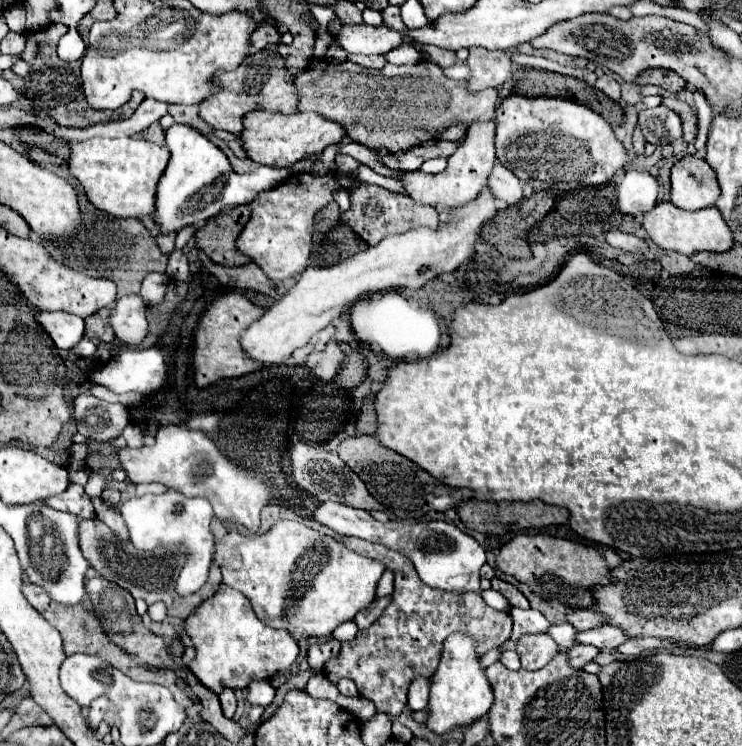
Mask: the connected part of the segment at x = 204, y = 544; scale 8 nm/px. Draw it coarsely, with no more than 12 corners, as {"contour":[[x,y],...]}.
{"contour":[[174,489],[132,497],[120,513],[136,549],[186,549],[176,581],[208,581],[214,511]]}

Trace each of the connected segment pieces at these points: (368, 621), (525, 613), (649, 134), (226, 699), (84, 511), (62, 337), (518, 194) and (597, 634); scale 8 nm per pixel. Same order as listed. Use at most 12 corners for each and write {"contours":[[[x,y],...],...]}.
{"contours":[[[392,597],[376,599],[354,617],[358,629],[370,625],[390,605]],[[516,609],[512,637],[502,649],[514,649],[522,635],[546,633],[548,619],[536,609]],[[664,105],[640,111],[646,141],[682,137],[680,117]],[[232,689],[220,691],[224,715],[230,719],[236,711]],[[68,485],[44,503],[52,509],[94,517],[92,499],[84,487]],[[58,311],[38,313],[58,349],[84,337],[84,319]],[[494,165],[488,185],[506,205],[524,197],[518,177]],[[604,625],[580,631],[578,643],[616,649],[630,635],[622,627]]]}

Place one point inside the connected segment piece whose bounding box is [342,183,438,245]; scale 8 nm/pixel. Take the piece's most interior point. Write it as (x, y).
(375, 212)

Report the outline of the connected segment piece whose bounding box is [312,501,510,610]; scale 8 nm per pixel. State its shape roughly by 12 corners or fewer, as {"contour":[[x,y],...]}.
{"contour":[[320,503],[312,519],[340,535],[406,555],[434,589],[480,589],[486,553],[454,523],[380,523],[368,511]]}

